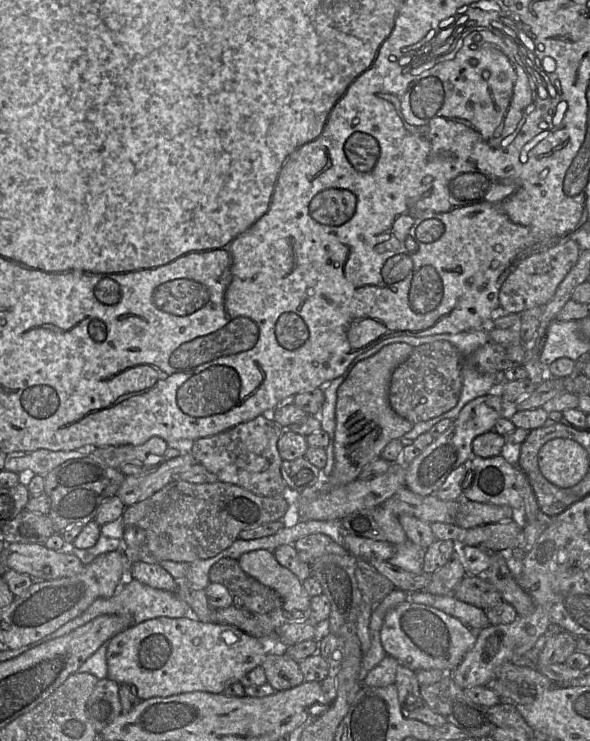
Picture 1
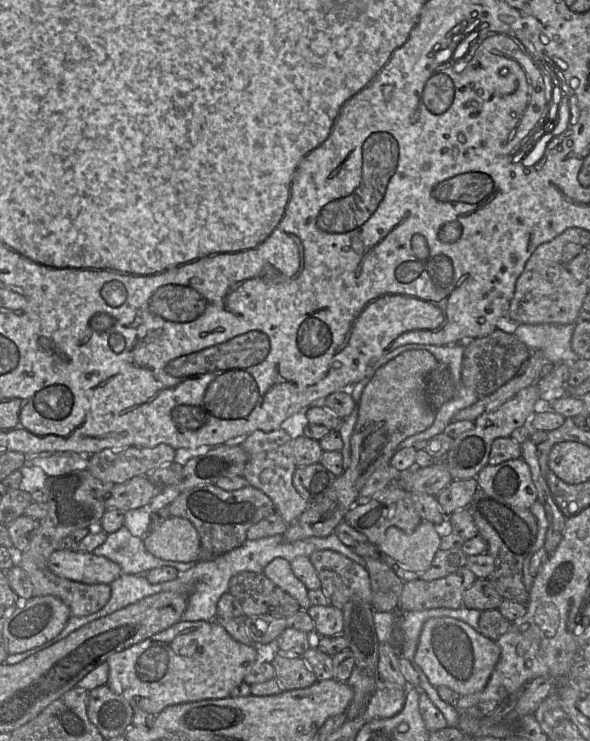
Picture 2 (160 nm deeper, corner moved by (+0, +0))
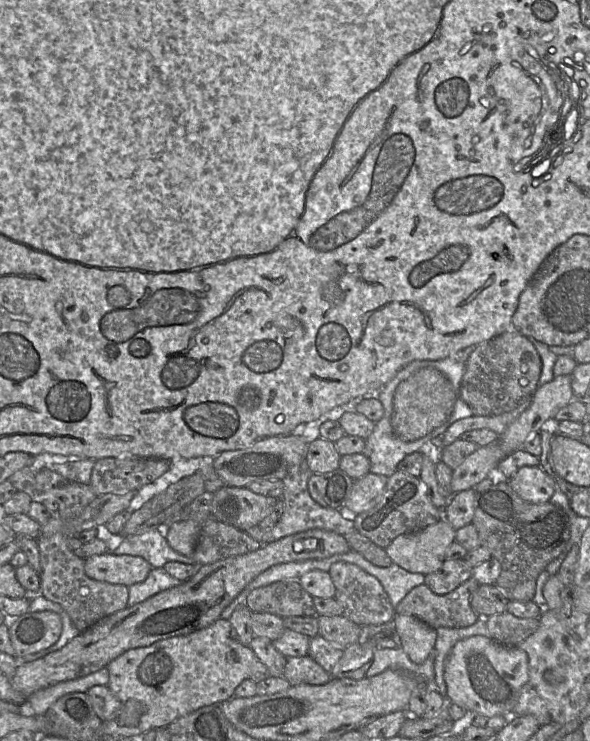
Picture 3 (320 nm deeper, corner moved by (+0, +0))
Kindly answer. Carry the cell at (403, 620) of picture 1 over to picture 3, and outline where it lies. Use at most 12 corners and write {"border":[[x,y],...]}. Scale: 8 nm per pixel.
{"border":[[458,641],[446,696],[474,715],[514,716],[524,650]]}

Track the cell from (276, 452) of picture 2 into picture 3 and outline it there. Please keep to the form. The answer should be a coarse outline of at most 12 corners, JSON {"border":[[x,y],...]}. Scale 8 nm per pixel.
{"border":[[305,462],[281,481],[284,509],[270,530],[245,532],[261,545],[312,529],[342,536],[351,516],[310,497]]}

